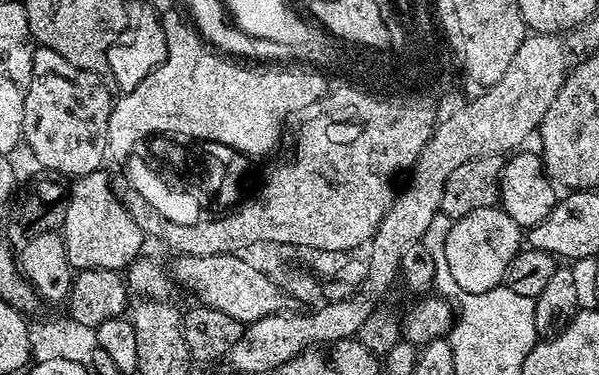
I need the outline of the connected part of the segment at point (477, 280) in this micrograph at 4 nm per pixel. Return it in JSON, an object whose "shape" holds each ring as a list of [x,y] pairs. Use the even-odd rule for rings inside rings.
{"shape":[[[501,206],[476,209],[462,219],[453,220],[446,238],[446,256],[448,269],[452,269],[452,281],[456,281],[462,293],[484,293],[497,287],[507,278],[513,259],[523,247],[523,228],[518,227]]]}

